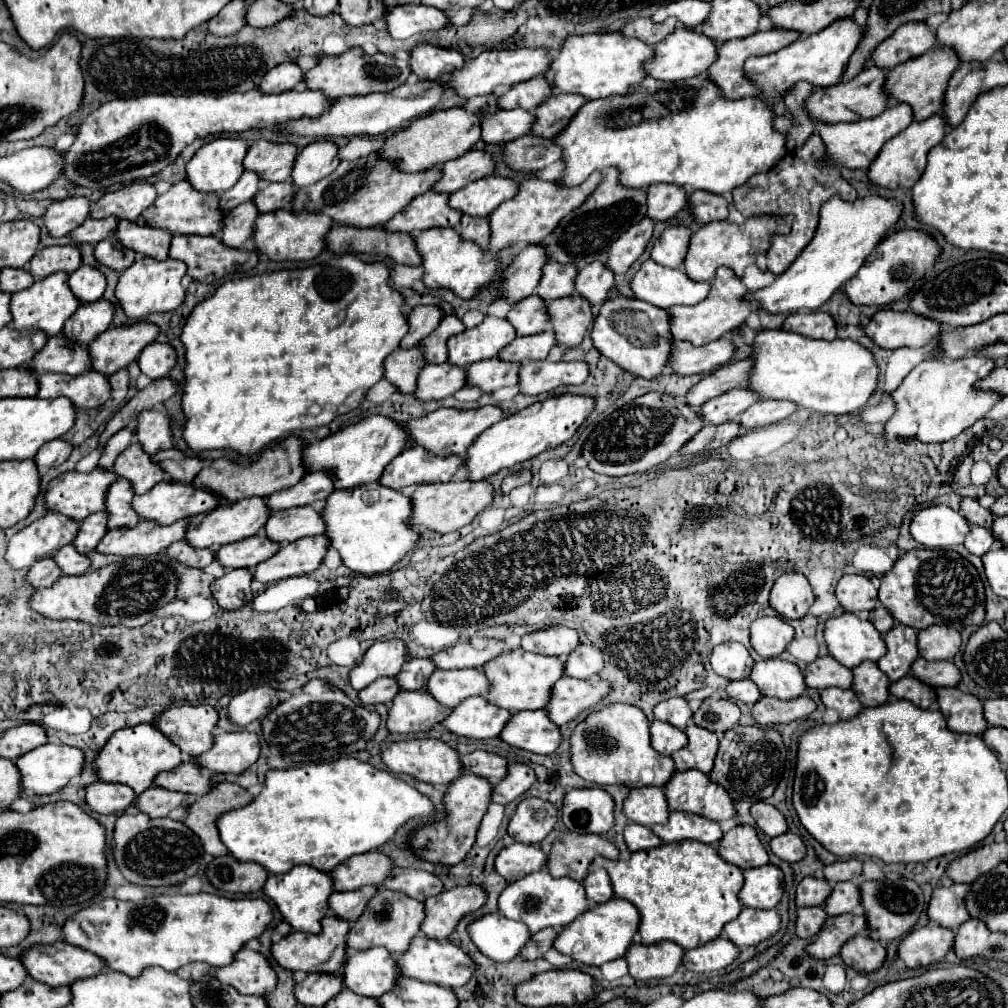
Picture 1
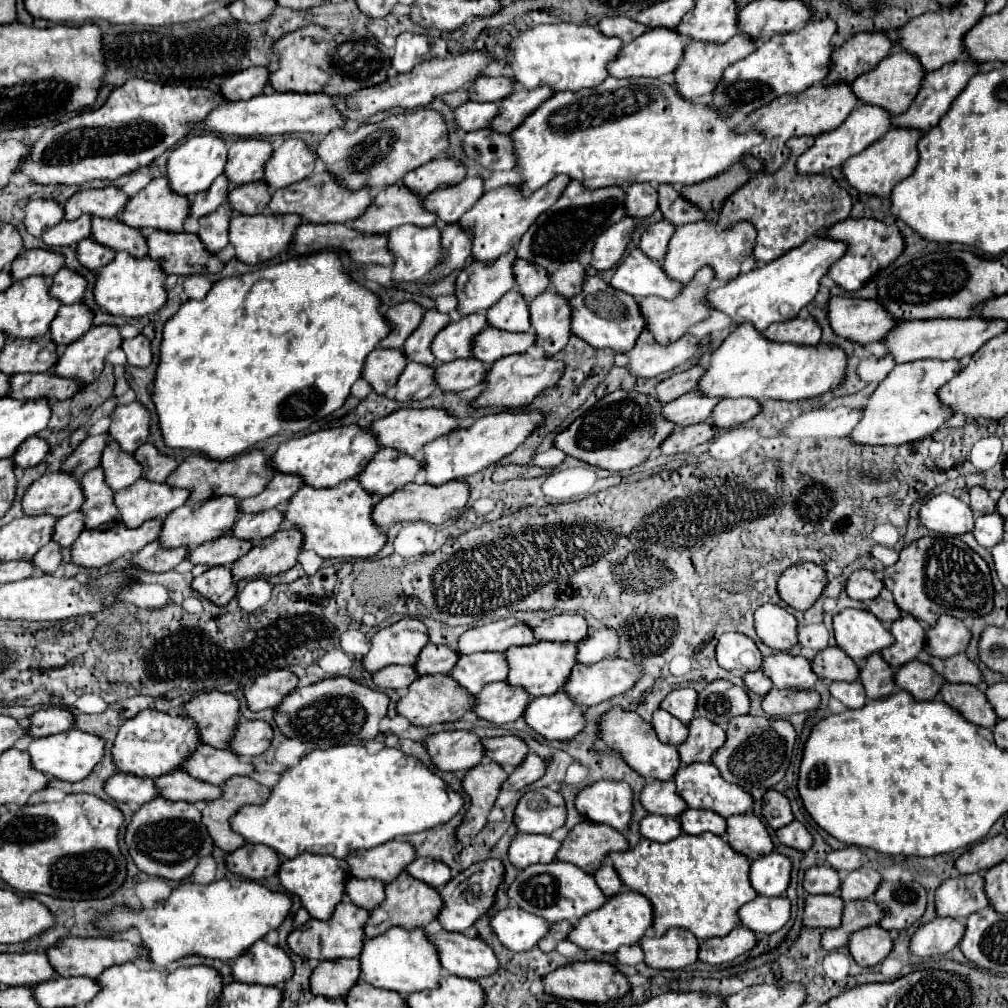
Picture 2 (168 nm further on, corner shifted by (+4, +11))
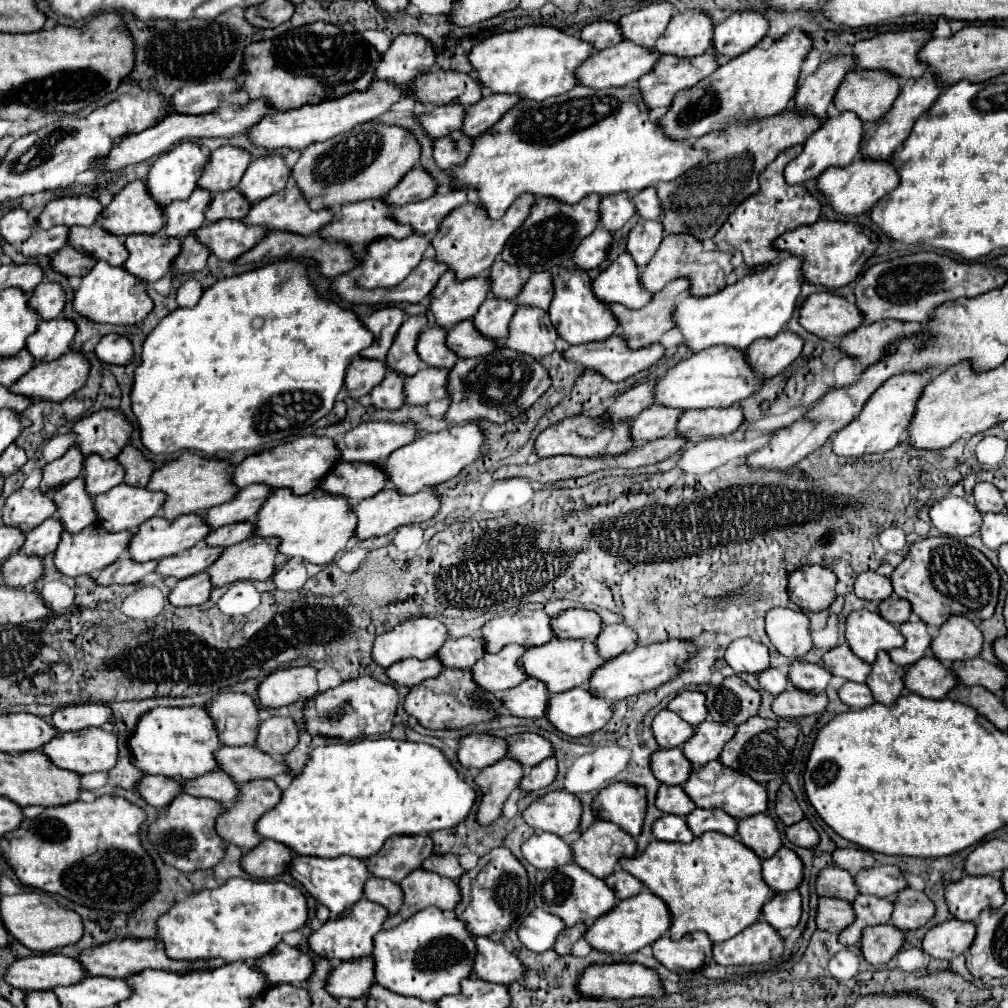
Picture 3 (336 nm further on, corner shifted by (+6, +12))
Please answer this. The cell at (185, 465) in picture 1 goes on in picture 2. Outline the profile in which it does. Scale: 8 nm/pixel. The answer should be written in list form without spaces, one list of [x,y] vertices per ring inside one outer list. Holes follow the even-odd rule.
[[[144,443],[134,451],[134,459],[142,465],[142,477],[148,481],[162,483],[176,467],[176,459],[162,455],[152,443]]]

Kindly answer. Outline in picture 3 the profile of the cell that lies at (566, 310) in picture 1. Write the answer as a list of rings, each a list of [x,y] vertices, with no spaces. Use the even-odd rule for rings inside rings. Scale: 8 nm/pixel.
[[[526,306],[516,308],[516,314],[510,322],[510,336],[506,340],[508,348],[542,358],[556,350],[556,340],[558,334],[546,310]]]

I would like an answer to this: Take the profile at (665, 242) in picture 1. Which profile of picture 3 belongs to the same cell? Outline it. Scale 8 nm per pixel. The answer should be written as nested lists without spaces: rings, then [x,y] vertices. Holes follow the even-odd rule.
[[[638,222],[628,236],[628,252],[638,266],[646,266],[664,238],[662,222]]]

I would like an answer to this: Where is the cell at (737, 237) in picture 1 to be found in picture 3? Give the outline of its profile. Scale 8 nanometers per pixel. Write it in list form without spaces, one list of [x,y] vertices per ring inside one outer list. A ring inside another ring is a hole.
[[[670,234],[670,236],[664,236],[658,252],[650,260],[650,264],[642,270],[642,284],[650,292],[658,292],[670,280],[676,280],[680,276],[688,276],[692,282],[692,292],[696,296],[710,296],[728,284],[728,274],[732,270],[734,270],[732,252],[722,252],[722,250],[710,250],[708,252],[708,250],[702,250],[702,242],[694,240],[694,236]]]

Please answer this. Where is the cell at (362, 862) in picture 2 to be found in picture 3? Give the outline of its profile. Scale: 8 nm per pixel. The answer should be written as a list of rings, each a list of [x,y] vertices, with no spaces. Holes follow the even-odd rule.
[[[392,836],[378,854],[366,858],[370,876],[400,882],[432,854],[432,840],[428,836]]]

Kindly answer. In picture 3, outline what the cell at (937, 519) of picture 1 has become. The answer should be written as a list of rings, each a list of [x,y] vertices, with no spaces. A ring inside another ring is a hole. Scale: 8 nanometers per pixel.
[[[946,496],[930,508],[932,524],[946,536],[974,536],[980,530],[982,514],[960,496]]]

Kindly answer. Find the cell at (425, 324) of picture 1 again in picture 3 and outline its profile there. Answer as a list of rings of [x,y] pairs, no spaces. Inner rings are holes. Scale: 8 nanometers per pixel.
[[[386,306],[386,308],[378,308],[372,316],[364,318],[364,326],[374,334],[374,344],[366,350],[360,352],[360,356],[364,358],[372,358],[374,360],[386,360],[386,352],[390,350],[390,344],[394,342],[394,336],[398,332],[398,328],[404,322],[404,310],[398,306]]]

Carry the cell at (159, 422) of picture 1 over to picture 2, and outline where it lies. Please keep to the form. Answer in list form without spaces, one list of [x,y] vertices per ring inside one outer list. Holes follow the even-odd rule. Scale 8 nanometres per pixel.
[[[138,401],[118,405],[110,419],[112,423],[108,427],[108,435],[120,445],[122,451],[134,453],[142,443],[146,443],[150,413]]]

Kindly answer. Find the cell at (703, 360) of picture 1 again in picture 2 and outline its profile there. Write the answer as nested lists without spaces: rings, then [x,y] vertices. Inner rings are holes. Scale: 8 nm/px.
[[[642,331],[636,345],[626,351],[626,369],[636,377],[656,377],[686,363],[696,351],[696,339],[690,335],[680,337],[668,345],[656,345],[648,331]]]

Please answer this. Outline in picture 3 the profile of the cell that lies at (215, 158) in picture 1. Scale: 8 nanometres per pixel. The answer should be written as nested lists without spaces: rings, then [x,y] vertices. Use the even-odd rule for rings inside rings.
[[[182,142],[174,148],[170,148],[170,152],[164,152],[162,156],[158,156],[154,166],[150,168],[150,174],[146,180],[150,196],[154,196],[154,200],[160,206],[172,204],[174,200],[186,200],[190,196],[190,192],[194,192],[194,188],[198,186],[206,160],[210,160],[210,150],[204,146],[198,146],[194,142]]]

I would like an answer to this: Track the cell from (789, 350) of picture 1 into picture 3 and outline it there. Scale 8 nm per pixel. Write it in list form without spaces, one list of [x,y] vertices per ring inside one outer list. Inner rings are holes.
[[[706,348],[702,352],[694,352],[690,358],[682,360],[674,368],[666,372],[666,376],[656,384],[656,400],[658,404],[692,410],[692,408],[726,408],[740,400],[746,400],[754,392],[762,388],[766,380],[760,378],[760,372],[754,372],[750,364],[746,364],[746,350],[738,352],[738,348]]]

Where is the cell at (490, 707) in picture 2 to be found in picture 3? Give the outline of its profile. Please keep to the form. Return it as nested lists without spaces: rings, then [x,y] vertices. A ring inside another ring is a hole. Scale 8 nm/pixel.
[[[528,678],[522,684],[506,690],[502,694],[504,708],[510,710],[512,716],[520,718],[542,718],[548,704],[548,690],[540,680]]]

